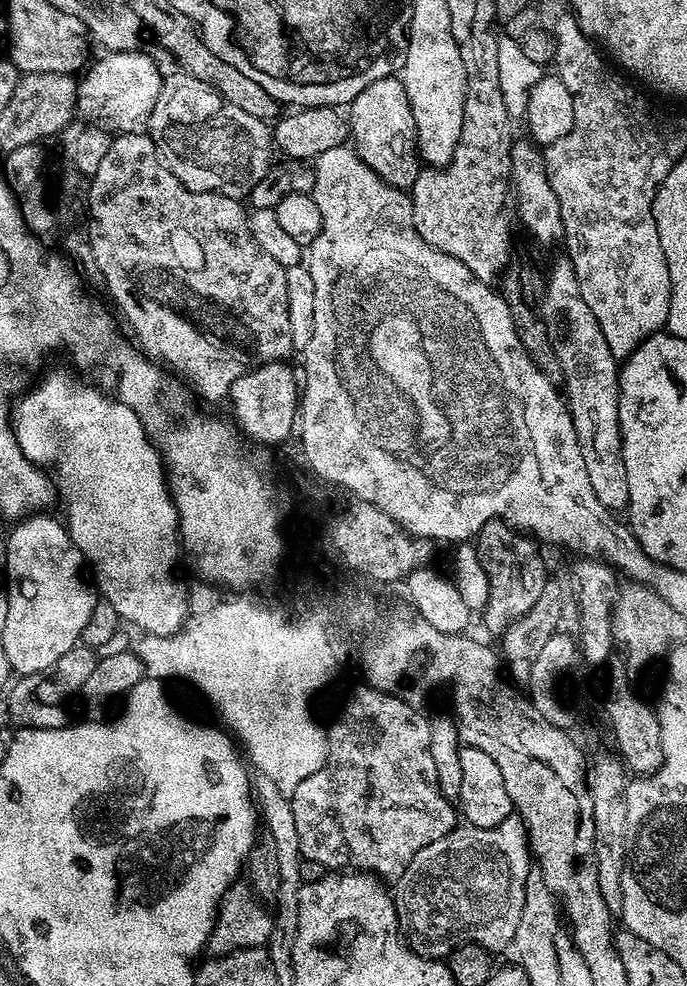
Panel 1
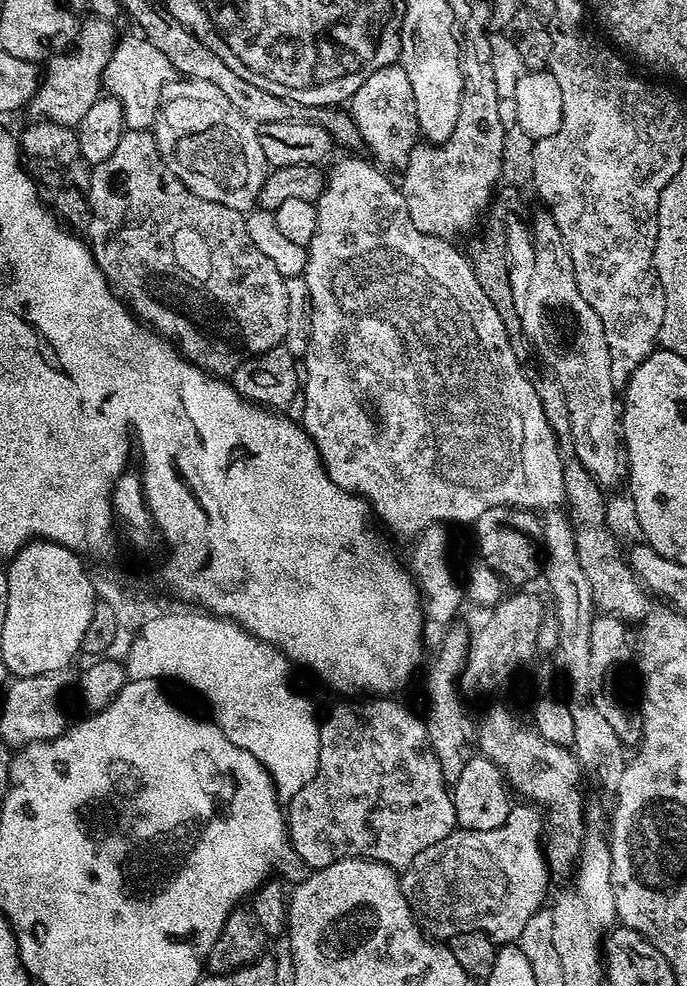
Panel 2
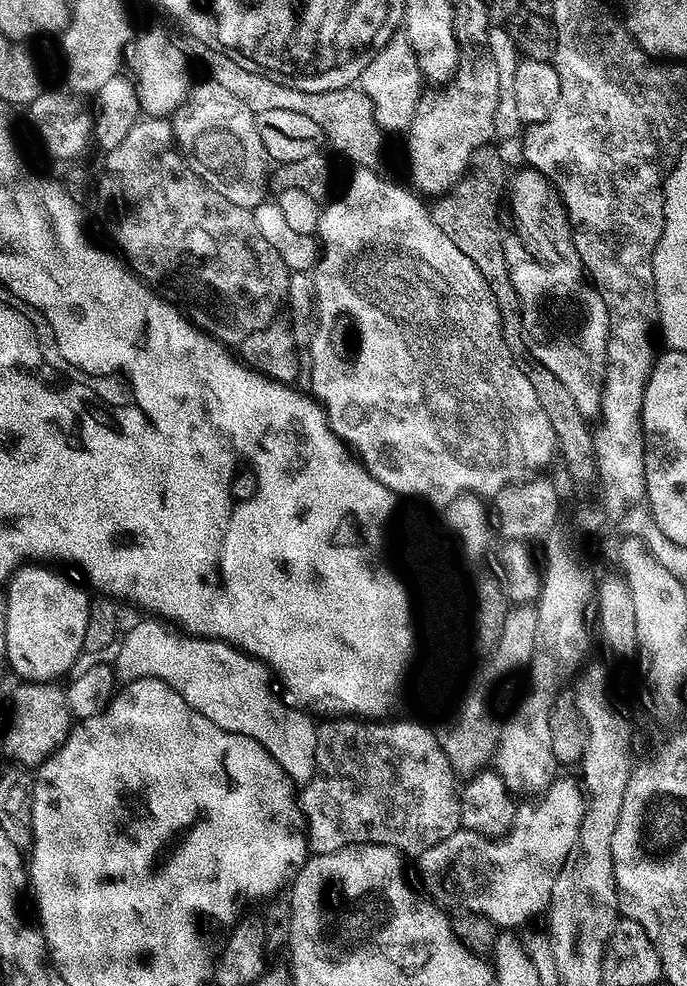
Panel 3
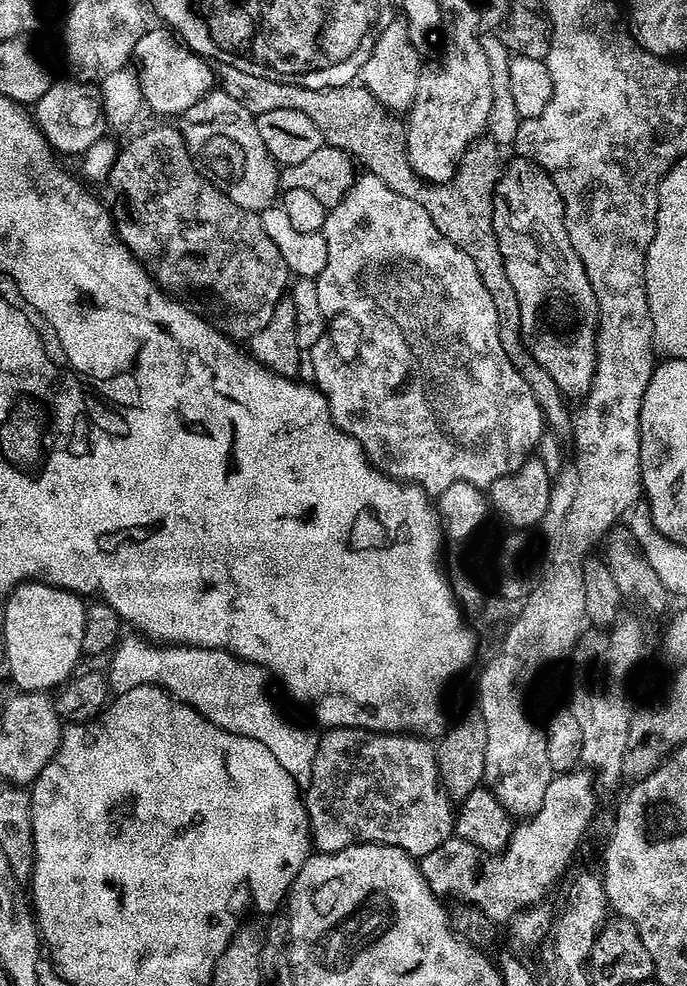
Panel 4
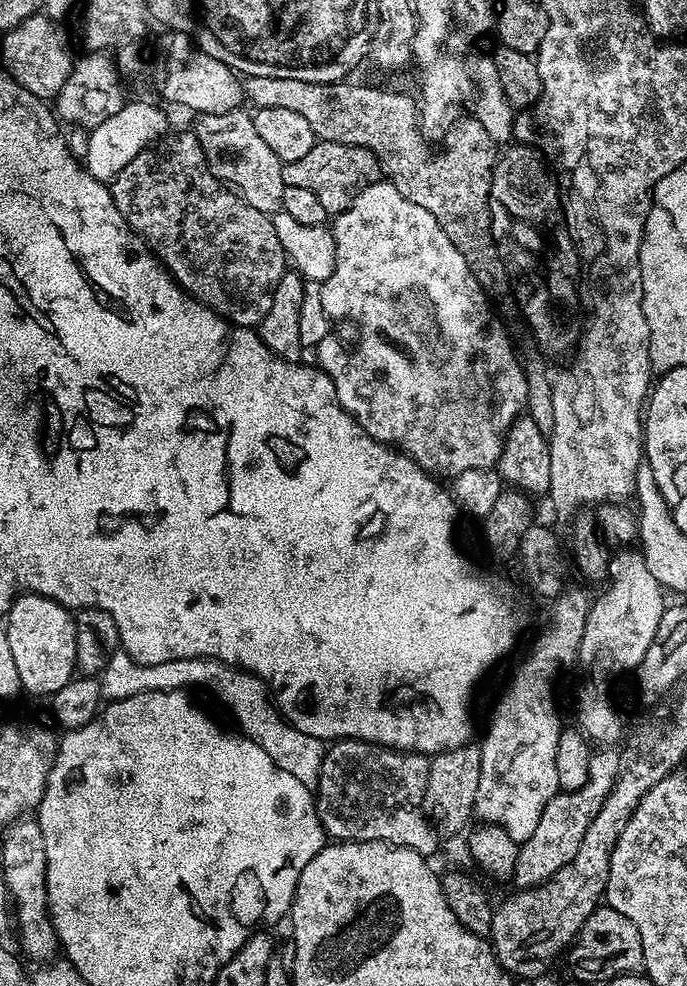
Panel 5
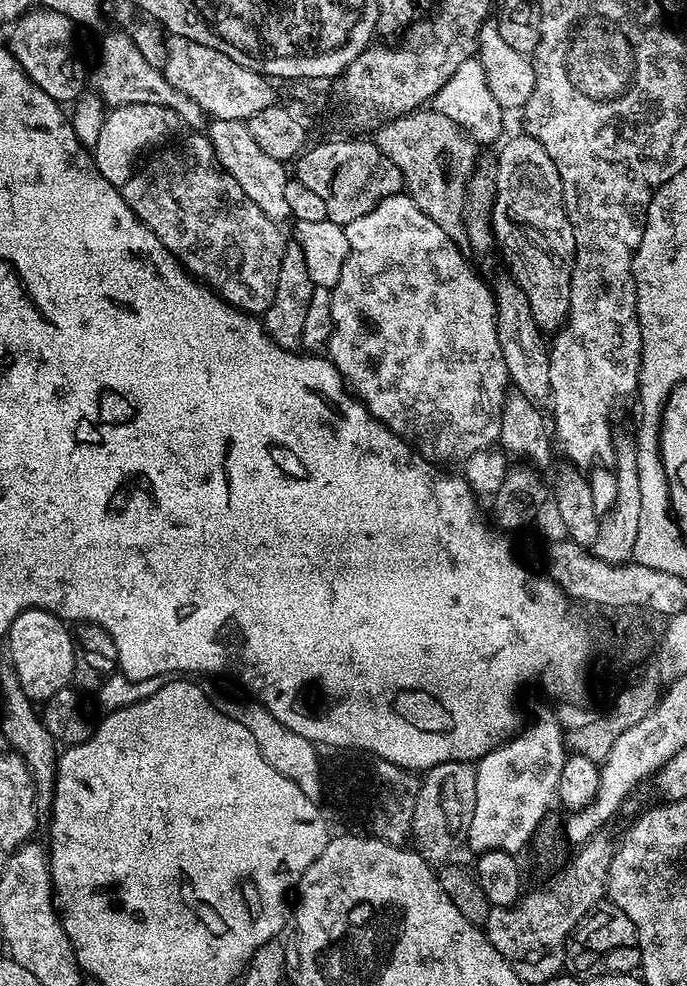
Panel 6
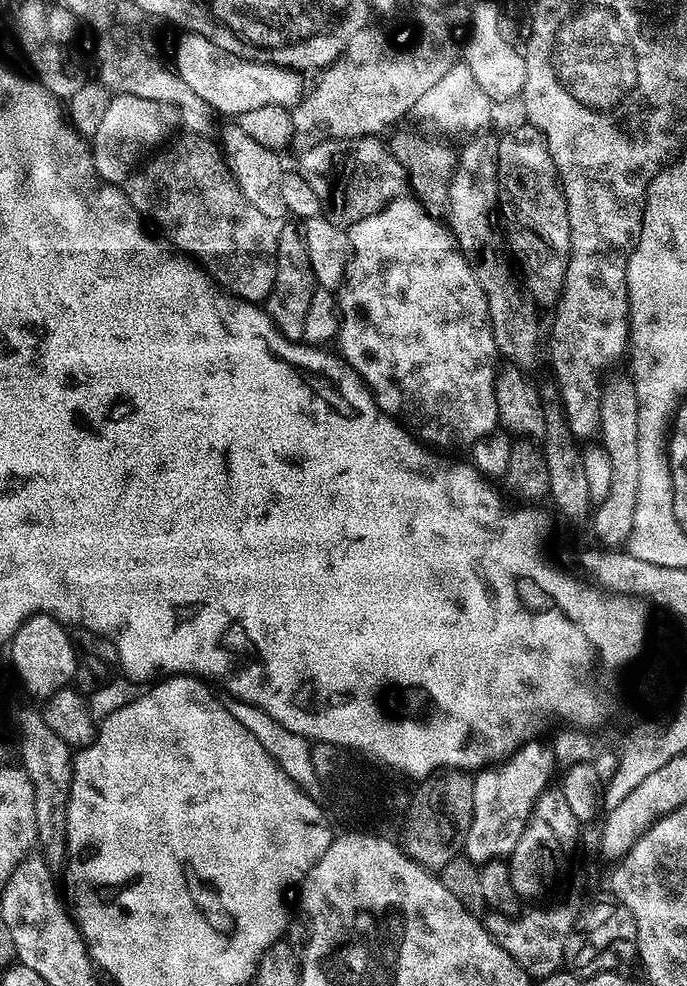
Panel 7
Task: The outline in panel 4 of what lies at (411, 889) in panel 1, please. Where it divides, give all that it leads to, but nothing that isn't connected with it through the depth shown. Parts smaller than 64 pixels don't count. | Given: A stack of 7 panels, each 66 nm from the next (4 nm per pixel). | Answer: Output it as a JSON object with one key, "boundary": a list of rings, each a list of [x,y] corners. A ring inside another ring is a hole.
{"boundary":[[[573,770],[553,775],[550,786],[546,786],[546,798],[542,806],[534,815],[513,827],[508,845],[499,855],[486,853],[468,840],[453,838],[442,842],[438,850],[430,850],[430,854],[419,857],[420,872],[433,892],[441,898],[463,898],[475,908],[481,908],[490,919],[497,922],[511,921],[513,916],[517,916],[525,908],[541,903],[545,899],[544,895],[555,886],[556,879],[567,870],[568,863],[575,858],[576,851],[588,832],[588,823],[596,812],[596,792],[592,789],[594,780],[587,774],[589,775],[584,770]]]}

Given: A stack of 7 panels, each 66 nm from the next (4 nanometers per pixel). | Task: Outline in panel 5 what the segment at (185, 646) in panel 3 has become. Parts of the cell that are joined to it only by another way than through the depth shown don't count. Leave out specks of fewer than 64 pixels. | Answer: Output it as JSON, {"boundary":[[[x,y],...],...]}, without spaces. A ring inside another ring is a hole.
{"boundary":[[[123,650],[112,653],[106,662],[103,672],[98,676],[100,694],[105,701],[132,699],[144,692],[174,692],[188,690],[191,684],[205,684],[224,703],[226,711],[232,715],[235,727],[254,741],[286,774],[294,774],[298,782],[307,788],[315,789],[324,757],[325,741],[314,738],[310,734],[302,734],[293,724],[289,724],[280,715],[275,703],[266,691],[266,685],[258,676],[241,670],[231,664],[223,664],[220,660],[190,658],[174,662],[158,662],[157,664],[139,664],[133,656]]]}

